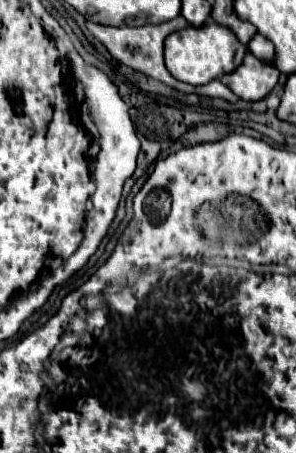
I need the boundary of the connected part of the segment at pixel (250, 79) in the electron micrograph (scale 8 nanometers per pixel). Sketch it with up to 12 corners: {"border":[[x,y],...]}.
{"border":[[252,54],[220,82],[238,98],[258,102],[276,86],[274,64]]}

